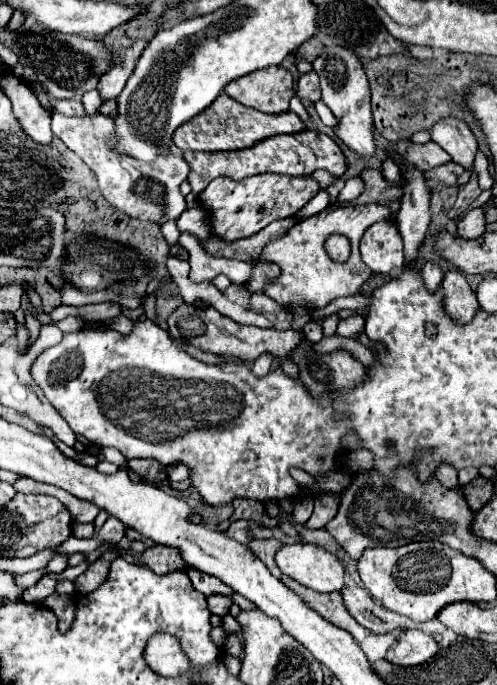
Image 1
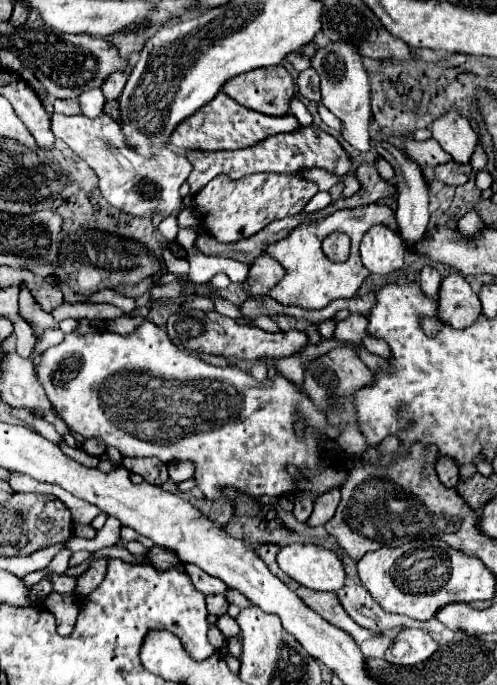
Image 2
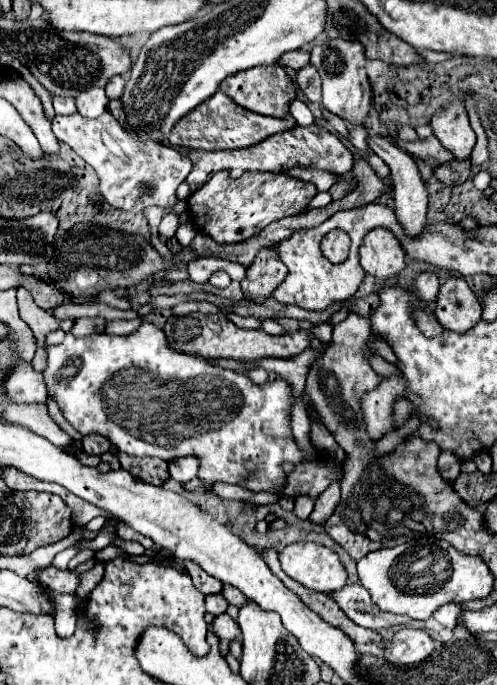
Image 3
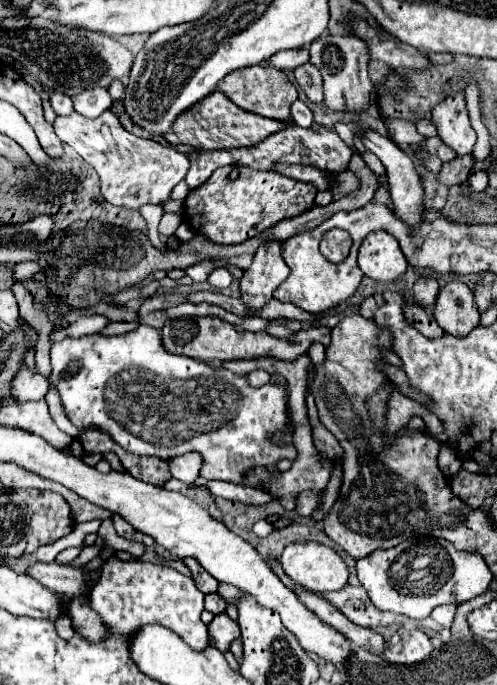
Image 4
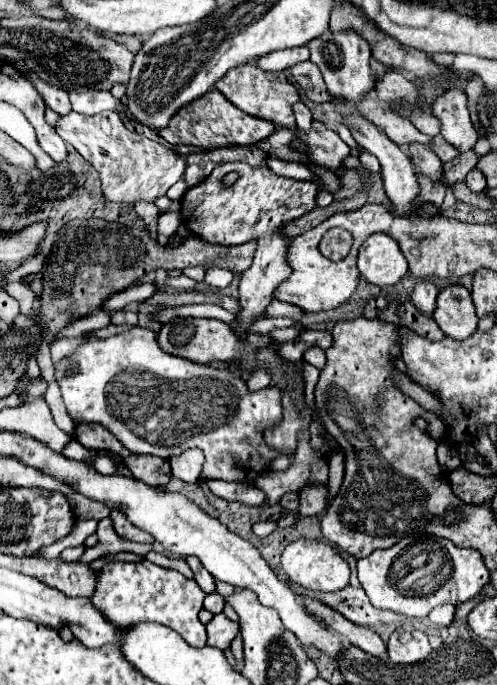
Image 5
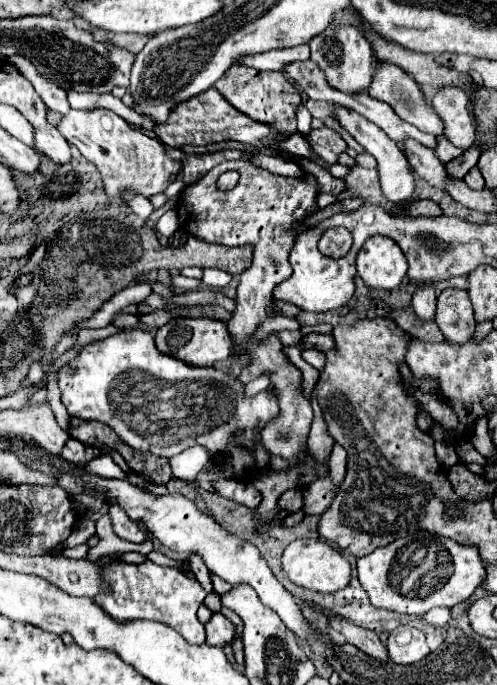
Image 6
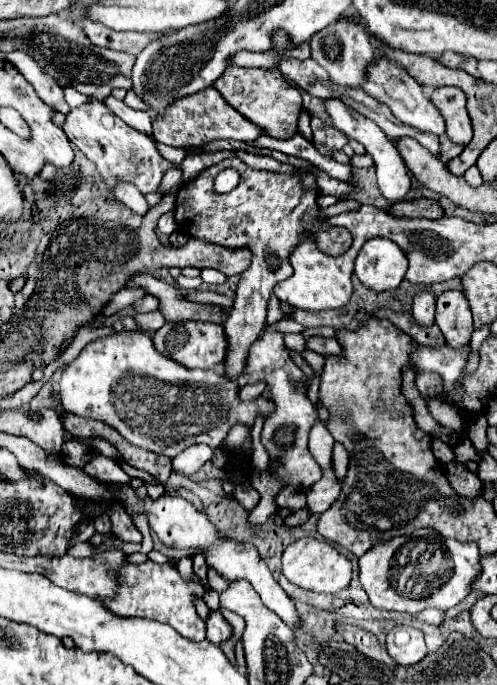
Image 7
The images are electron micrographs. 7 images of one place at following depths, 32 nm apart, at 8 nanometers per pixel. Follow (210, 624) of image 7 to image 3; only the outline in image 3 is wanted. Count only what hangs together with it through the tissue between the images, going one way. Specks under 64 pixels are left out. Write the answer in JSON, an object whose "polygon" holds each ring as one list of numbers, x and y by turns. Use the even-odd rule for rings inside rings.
{"polygon":[[220,614,216,620,214,620,214,630,220,638,220,654,226,656,228,654,228,644,230,640,234,638,240,638,240,626,228,616,228,614]]}

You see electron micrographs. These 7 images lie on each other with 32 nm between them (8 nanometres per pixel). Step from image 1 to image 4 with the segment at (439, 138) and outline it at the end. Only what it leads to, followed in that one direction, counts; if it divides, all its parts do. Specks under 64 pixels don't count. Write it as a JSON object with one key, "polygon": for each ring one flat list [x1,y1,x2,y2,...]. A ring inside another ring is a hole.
{"polygon":[[452,92,444,102,432,110,432,122,436,126,438,138,456,152,456,156,466,156,476,144,476,132,470,126,466,102,462,92]]}

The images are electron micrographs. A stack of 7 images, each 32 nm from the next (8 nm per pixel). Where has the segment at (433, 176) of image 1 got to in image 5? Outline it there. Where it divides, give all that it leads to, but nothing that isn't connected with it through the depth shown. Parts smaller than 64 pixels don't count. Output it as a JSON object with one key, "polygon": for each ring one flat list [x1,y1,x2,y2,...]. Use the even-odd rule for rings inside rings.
{"polygon":[[466,152,466,154,456,156,452,162,446,162,446,164,444,164,442,182,444,182,446,186,464,182,464,180,466,180,466,174,476,166,476,162,478,162,478,156,476,156,474,152]]}

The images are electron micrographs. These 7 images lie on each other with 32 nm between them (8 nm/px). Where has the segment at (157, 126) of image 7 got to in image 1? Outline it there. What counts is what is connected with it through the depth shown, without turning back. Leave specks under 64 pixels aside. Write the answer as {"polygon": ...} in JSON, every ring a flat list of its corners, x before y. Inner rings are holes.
{"polygon":[[220,94,212,106,208,106,200,116,196,116,196,120,190,120,188,124,180,126,174,132,174,144,180,150,202,150,202,152,216,152,216,150,242,150,242,148,250,148,252,144,268,138,268,136,276,136,276,134,298,134,304,132,306,124,300,120,298,114,294,114,292,110,282,112,280,116,272,116,272,114,262,114,254,108,248,106,240,106,240,102,232,100,226,94]]}

